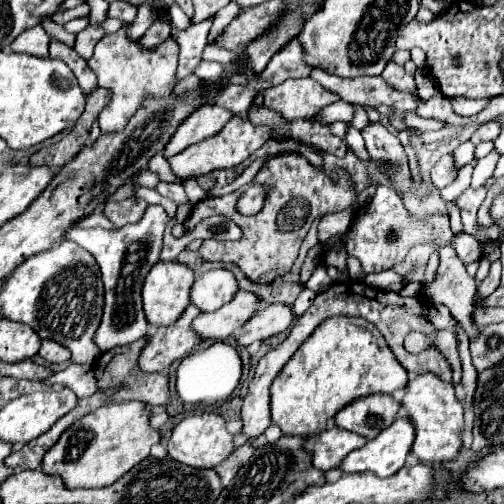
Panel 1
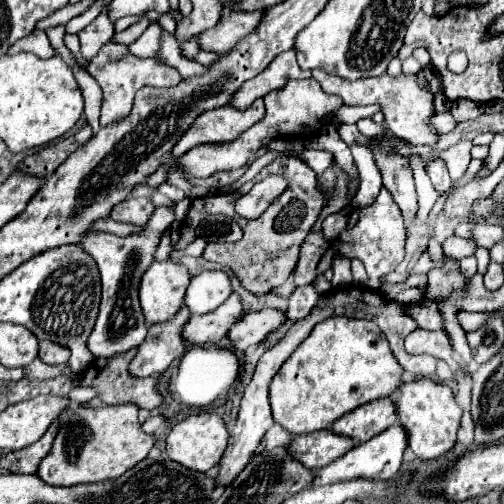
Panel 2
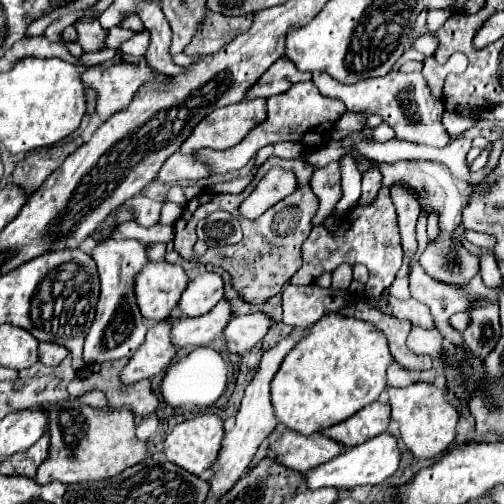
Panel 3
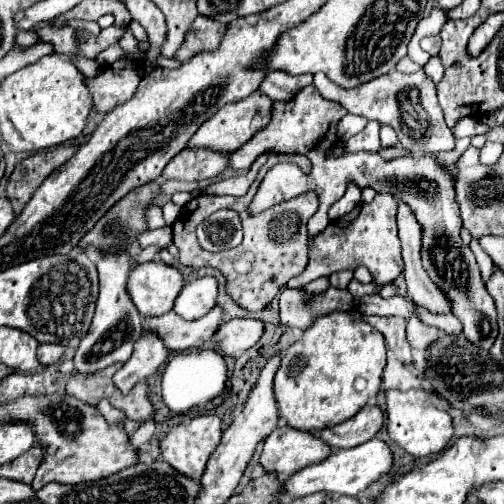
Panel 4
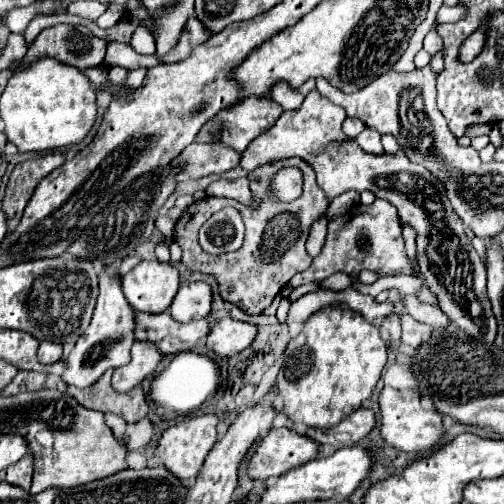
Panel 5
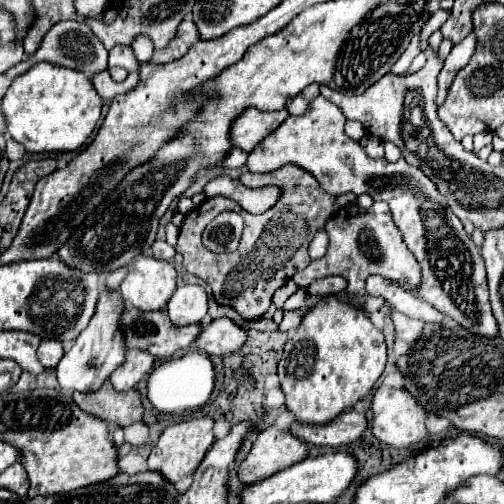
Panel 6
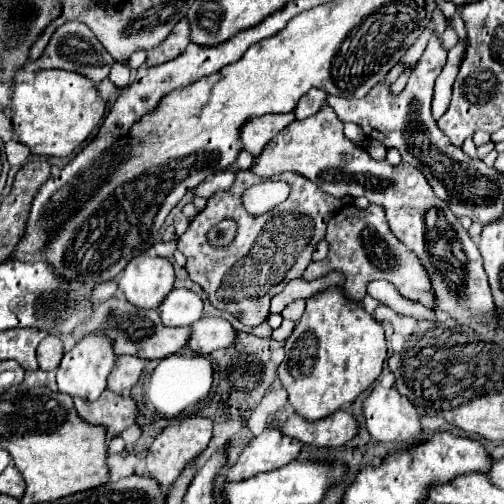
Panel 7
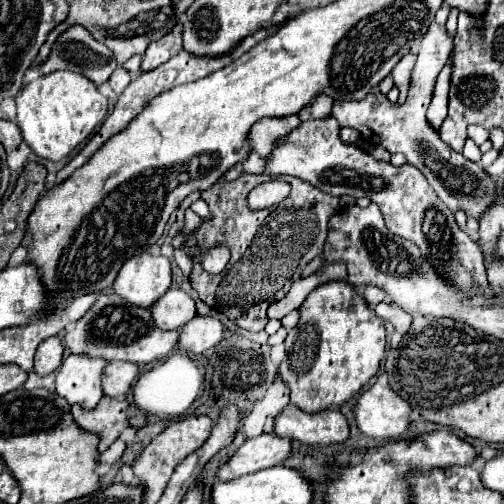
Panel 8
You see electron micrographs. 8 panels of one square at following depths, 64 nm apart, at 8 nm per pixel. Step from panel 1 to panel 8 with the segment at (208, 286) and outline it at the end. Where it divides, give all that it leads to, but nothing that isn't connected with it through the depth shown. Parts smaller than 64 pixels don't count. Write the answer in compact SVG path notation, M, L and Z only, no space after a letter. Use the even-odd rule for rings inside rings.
M170 288L152 308L150 308L156 326L164 330L178 330L188 320L196 318L196 302L180 288Z

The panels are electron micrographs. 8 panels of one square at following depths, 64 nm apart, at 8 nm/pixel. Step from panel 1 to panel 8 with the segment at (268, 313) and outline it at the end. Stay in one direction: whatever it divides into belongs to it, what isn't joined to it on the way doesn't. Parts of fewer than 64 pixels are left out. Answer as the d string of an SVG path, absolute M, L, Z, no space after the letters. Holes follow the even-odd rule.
M196 316L180 330L180 350L186 350L190 354L204 354L206 350L214 348L224 340L226 328L224 324L214 316Z

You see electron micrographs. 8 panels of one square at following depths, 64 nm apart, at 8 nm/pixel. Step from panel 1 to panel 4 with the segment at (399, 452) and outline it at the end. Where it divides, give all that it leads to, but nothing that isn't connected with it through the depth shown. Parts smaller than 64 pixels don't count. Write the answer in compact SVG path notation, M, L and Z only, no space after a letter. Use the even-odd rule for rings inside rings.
M372 438L360 446L354 446L348 450L338 450L320 464L312 464L312 466L302 468L300 472L296 472L294 476L290 476L286 480L286 494L298 498L298 496L306 496L306 494L314 494L314 492L324 490L330 494L354 496L360 490L368 488L372 482L380 480L384 474L388 474L392 470L392 464L394 464L394 456L392 456L390 446L380 438Z

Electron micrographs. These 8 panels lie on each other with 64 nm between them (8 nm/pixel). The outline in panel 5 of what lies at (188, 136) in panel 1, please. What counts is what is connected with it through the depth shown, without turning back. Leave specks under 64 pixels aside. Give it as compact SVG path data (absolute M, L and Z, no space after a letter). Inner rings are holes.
M248 96L224 110L220 110L216 114L216 118L208 120L208 124L204 124L204 128L200 128L196 142L212 142L212 144L224 144L234 148L236 152L242 152L258 134L262 134L264 130L272 128L272 124L278 120L278 116L282 114L280 104L276 104L272 98L266 96ZM220 126L220 134L214 132L214 128Z

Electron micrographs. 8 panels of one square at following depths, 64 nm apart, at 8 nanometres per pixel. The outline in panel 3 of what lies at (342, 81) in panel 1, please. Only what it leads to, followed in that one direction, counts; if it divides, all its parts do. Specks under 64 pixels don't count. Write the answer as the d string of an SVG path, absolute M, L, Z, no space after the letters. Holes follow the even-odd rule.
M314 72L312 82L318 86L318 90L324 96L340 98L348 110L366 110L366 112L380 114L384 118L384 122L390 124L390 128L396 132L398 140L410 140L410 142L428 144L428 146L437 148L443 148L450 143L448 133L440 124L444 106L440 104L438 98L432 96L432 92L420 72L414 72L414 74L388 72L382 78L368 78L368 80L360 80L356 84L340 84L324 72Z

